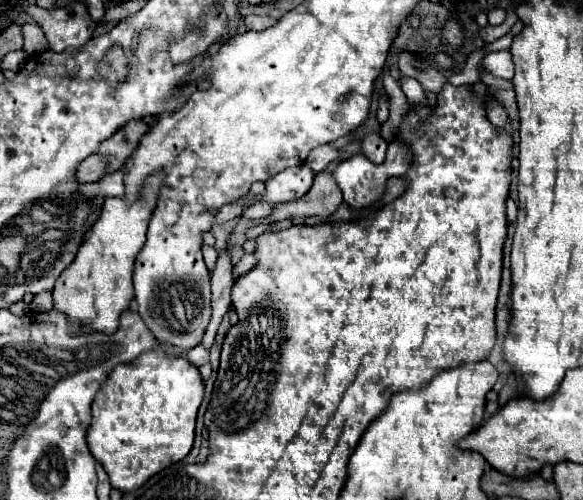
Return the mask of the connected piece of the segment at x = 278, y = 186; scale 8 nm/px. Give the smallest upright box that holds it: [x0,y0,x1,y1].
[241,165,315,203]

